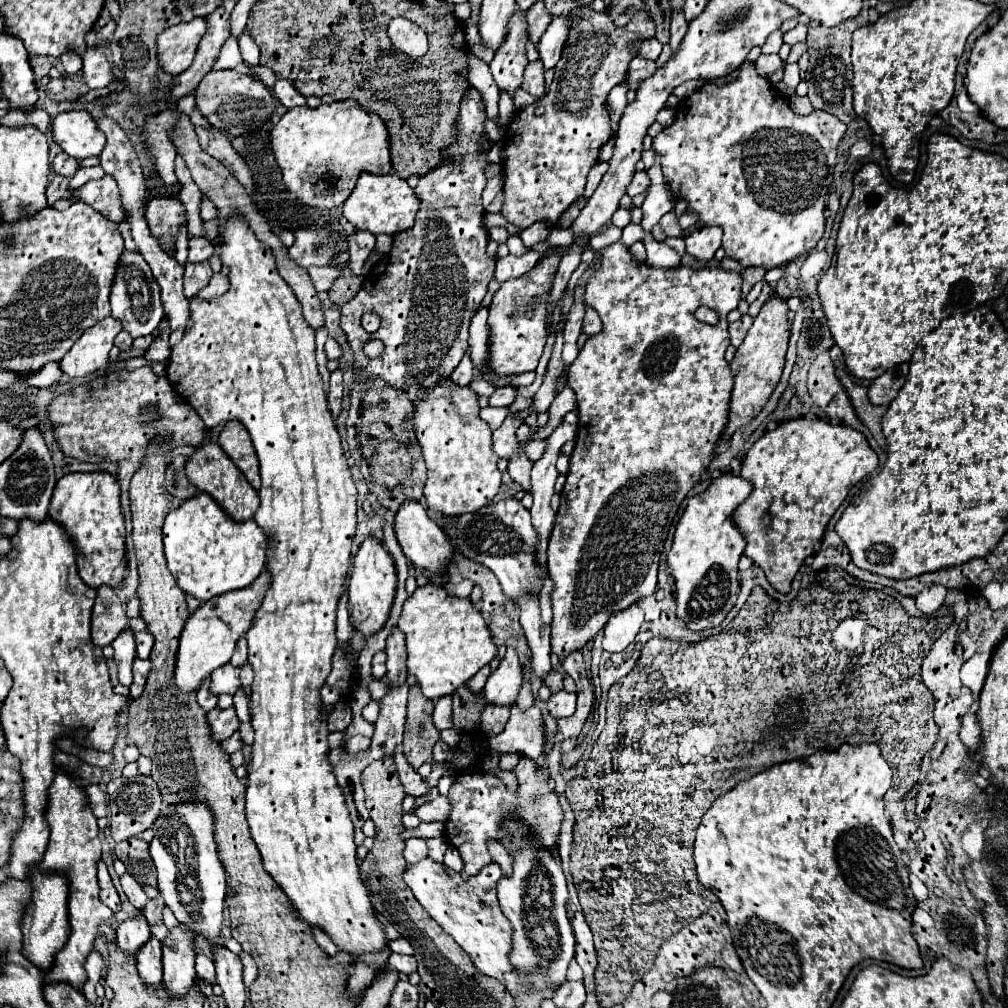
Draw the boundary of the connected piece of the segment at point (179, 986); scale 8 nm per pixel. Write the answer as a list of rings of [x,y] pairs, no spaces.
[[[173,929],[163,941],[163,987],[169,997],[181,999],[195,983],[193,931]]]

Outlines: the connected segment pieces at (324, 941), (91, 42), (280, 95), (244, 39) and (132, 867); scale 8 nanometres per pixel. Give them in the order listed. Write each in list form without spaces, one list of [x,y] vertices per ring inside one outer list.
[[[317,929],[317,931],[313,933],[313,937],[315,937],[317,945],[319,945],[319,947],[329,955],[329,957],[335,957],[335,955],[337,955],[337,951],[339,951],[339,949],[333,945],[333,941],[331,941],[331,939],[321,931],[321,929]]]
[[[94,30],[86,34],[85,42],[87,51],[83,55],[83,81],[89,89],[107,87],[113,81],[113,73],[111,73],[111,65],[107,57],[95,48],[97,39]]]
[[[277,79],[275,87],[273,87],[273,93],[277,95],[277,99],[279,99],[287,109],[305,105],[305,97],[293,87],[293,83],[287,83],[287,79]]]
[[[247,31],[241,35],[239,39],[239,49],[241,49],[241,55],[243,55],[243,61],[249,69],[253,67],[259,67],[261,65],[261,49],[257,47],[257,43],[247,35]]]
[[[141,837],[125,839],[125,843],[117,843],[115,855],[125,863],[127,873],[133,875],[139,885],[155,885],[155,865],[149,857],[149,843]]]

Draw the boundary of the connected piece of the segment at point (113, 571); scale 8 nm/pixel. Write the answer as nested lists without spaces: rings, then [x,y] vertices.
[[[67,473],[53,491],[49,517],[61,523],[77,549],[79,577],[93,589],[101,585],[117,587],[125,575],[125,517],[119,503],[119,483],[111,473]]]

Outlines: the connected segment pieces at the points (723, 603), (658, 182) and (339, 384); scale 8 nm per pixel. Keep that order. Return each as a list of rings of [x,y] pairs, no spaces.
[[[723,473],[711,487],[689,499],[689,505],[677,523],[667,565],[675,577],[677,615],[685,619],[693,631],[719,625],[737,601],[737,563],[743,555],[745,539],[733,521],[733,513],[751,491],[753,485],[747,479],[741,479],[741,475]]]
[[[653,165],[649,171],[647,171],[649,179],[651,179],[651,189],[647,193],[647,199],[643,201],[641,205],[641,211],[643,211],[643,219],[641,219],[641,227],[645,227],[645,231],[651,231],[659,219],[669,213],[675,205],[673,201],[673,195],[671,191],[665,187],[663,183],[663,173],[661,173],[661,167]]]
[[[335,369],[335,371],[331,373],[331,389],[329,389],[329,395],[327,395],[329,409],[331,409],[333,417],[339,415],[341,399],[343,399],[343,371],[341,371],[341,369]]]

